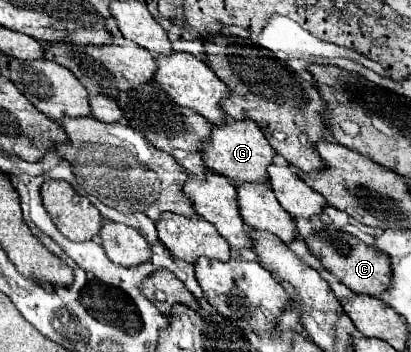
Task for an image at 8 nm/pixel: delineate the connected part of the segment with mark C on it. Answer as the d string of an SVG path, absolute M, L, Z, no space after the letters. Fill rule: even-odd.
M326 227L326 229L314 231L308 239L304 239L304 243L308 245L310 253L322 263L322 267L326 271L330 271L340 283L344 283L354 293L378 297L382 291L388 289L388 285L390 285L388 255L374 249L372 245L362 243L358 237L344 233L344 231L336 231L336 229L332 229L332 233L330 233L330 229Z

